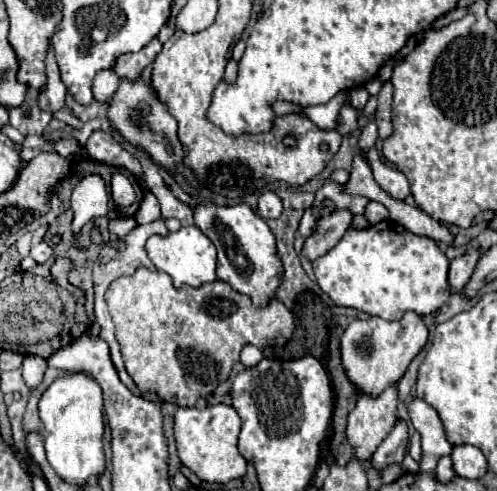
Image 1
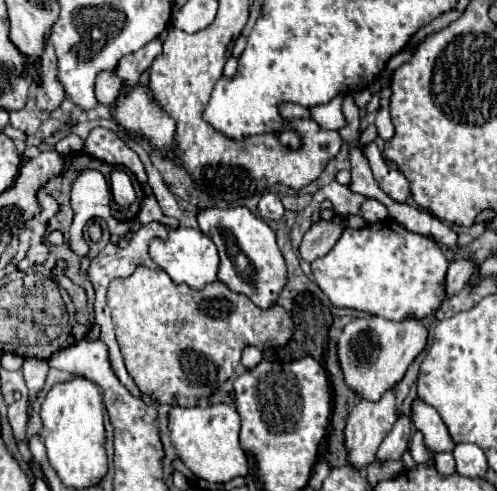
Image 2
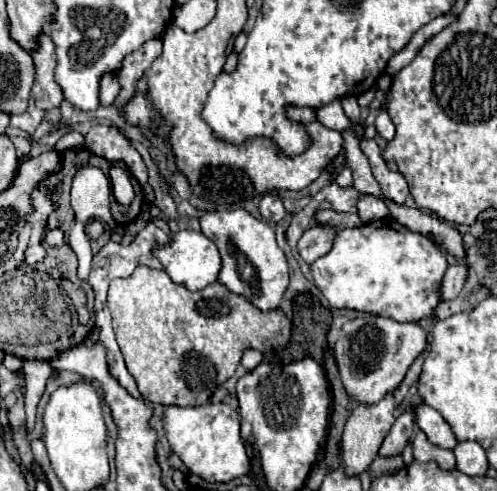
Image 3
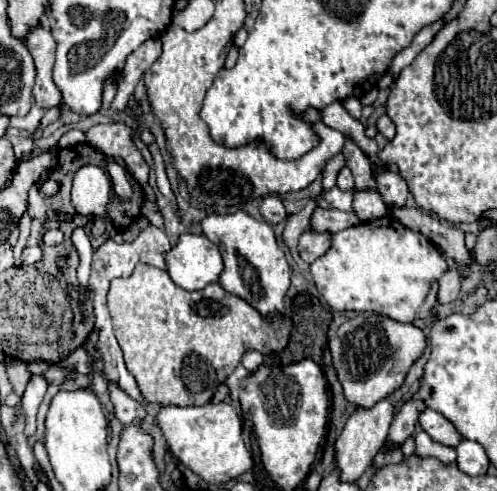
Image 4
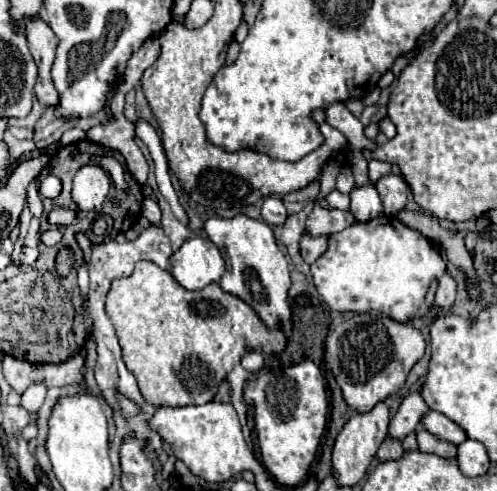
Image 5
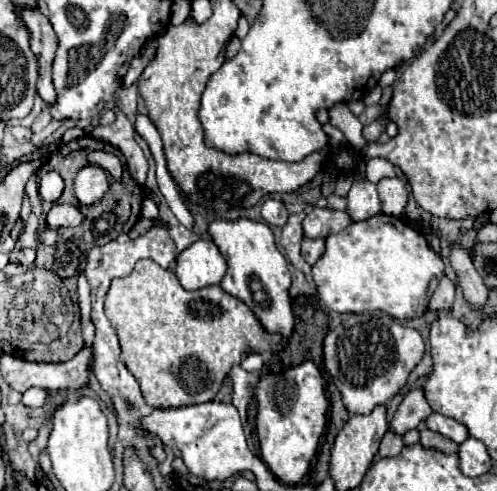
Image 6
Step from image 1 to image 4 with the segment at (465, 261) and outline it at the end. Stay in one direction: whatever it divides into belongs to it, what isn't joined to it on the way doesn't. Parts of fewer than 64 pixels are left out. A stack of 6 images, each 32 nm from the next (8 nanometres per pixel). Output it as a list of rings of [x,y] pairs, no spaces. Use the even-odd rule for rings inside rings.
[[[446,270],[444,276],[440,278],[438,304],[450,304],[450,302],[454,302],[458,292],[460,292],[460,274],[458,274],[458,270]]]

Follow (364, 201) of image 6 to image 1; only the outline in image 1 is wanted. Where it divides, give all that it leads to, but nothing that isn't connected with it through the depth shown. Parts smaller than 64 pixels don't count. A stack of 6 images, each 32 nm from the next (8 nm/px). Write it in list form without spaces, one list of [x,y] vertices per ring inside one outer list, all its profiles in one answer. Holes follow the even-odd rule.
[[[370,200],[370,202],[366,204],[366,208],[364,208],[364,216],[366,216],[366,220],[368,220],[370,224],[378,224],[378,222],[382,222],[382,220],[388,218],[388,210],[386,210],[380,202]]]

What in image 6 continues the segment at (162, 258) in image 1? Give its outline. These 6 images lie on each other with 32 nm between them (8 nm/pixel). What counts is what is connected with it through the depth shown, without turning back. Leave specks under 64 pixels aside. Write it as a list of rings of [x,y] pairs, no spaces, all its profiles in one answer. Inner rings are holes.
[[[208,240],[194,242],[188,250],[178,254],[176,262],[176,276],[186,290],[200,290],[220,284],[228,270],[218,246]]]

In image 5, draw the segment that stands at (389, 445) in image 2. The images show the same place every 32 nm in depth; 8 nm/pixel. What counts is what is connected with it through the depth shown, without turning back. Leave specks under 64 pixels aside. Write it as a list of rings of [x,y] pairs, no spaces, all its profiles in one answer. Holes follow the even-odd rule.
[[[410,392],[390,422],[390,436],[402,440],[406,434],[416,430],[416,426],[428,412],[430,408],[420,396],[420,392]]]

